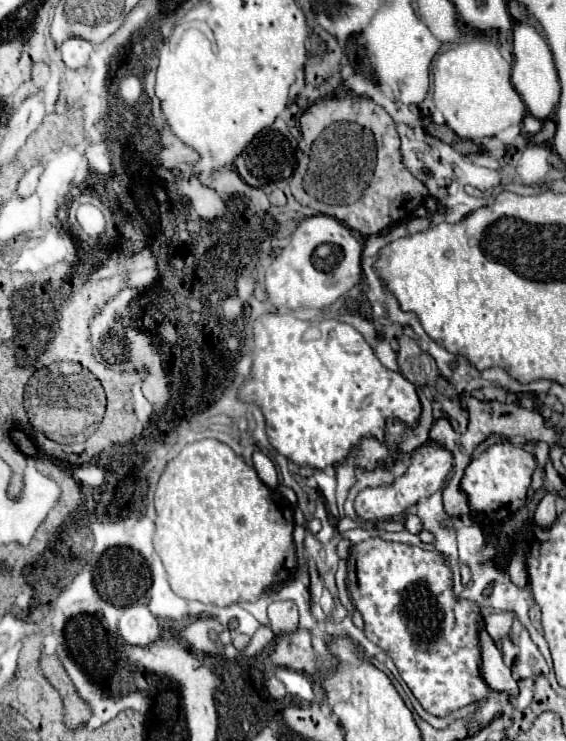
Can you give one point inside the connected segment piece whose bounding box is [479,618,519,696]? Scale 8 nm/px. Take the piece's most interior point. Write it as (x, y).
(498, 676)

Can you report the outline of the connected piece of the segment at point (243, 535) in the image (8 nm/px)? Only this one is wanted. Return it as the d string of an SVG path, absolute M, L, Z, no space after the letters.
M205 438L205 440L197 440L197 442L191 442L187 444L171 462L167 462L159 482L157 482L157 488L155 488L155 512L157 512L157 518L155 518L155 538L153 538L153 544L155 544L155 550L169 574L169 584L171 584L171 590L183 598L189 598L189 600L199 600L203 604L215 604L215 606L229 606L229 604L235 604L235 602L255 602L261 592L265 592L269 586L273 584L281 584L283 580L291 578L293 572L295 572L295 566L297 566L297 560L295 560L295 544L293 544L293 516L287 512L289 506L279 506L273 502L271 498L271 492L269 488L259 480L257 472L253 466L247 466L227 444L219 442L219 440L213 440L213 438Z

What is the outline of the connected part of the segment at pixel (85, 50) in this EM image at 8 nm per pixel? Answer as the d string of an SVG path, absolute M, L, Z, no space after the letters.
M71 38L71 40L61 44L61 56L63 56L63 62L65 62L67 68L81 68L81 66L85 66L87 60L89 60L91 50L93 50L91 42L77 40L77 38Z

